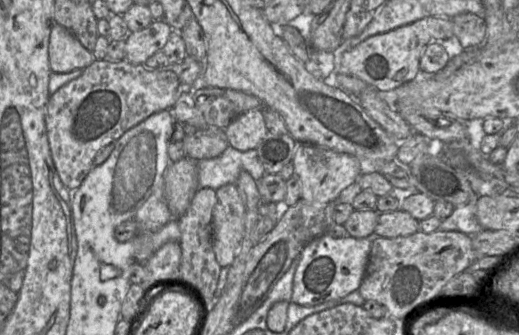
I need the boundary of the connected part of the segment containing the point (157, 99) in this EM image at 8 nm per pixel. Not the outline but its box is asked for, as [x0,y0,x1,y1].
[45,57,203,190]

